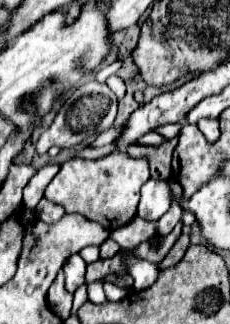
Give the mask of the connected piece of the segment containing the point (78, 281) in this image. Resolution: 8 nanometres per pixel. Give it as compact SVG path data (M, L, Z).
M73 254L65 266L63 266L63 272L65 272L65 290L67 292L75 292L83 282L85 282L85 260L79 256L79 254Z

